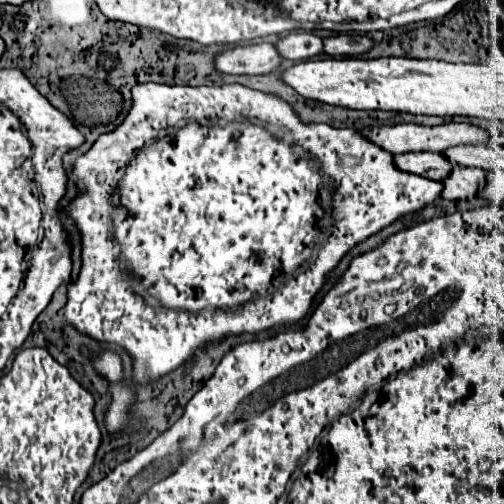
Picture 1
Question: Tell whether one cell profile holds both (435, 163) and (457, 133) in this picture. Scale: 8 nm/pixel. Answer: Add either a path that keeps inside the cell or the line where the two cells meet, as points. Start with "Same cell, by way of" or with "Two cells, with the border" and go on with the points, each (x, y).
Two cells, with the border (394, 155), (419, 151), (443, 153)

